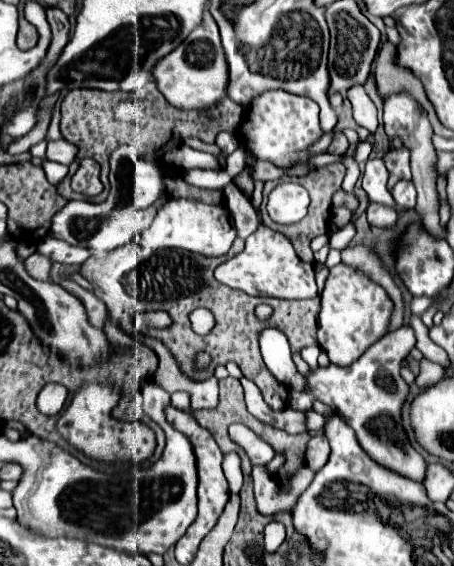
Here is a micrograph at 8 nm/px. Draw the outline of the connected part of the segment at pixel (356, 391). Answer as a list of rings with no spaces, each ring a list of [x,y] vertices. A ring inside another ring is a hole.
[[[402,325],[368,347],[368,351],[364,351],[362,357],[352,365],[338,367],[330,363],[328,367],[318,367],[316,371],[308,369],[300,353],[292,353],[296,369],[308,379],[310,391],[290,395],[288,405],[298,411],[311,409],[314,399],[330,405],[354,429],[360,447],[370,459],[382,467],[388,467],[390,471],[396,471],[398,475],[404,475],[406,479],[422,483],[426,475],[426,461],[422,453],[410,443],[402,425],[402,407],[410,395],[410,385],[400,375],[400,361],[410,353],[414,343],[416,339],[412,327]]]

